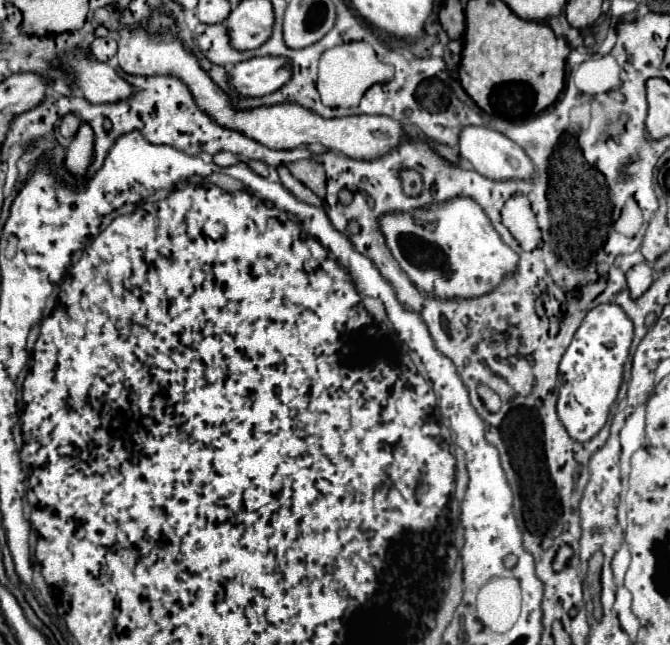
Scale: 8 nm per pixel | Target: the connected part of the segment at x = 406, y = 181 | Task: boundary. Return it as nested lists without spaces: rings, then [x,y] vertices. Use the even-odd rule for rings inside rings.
[[[403,170],[401,172],[401,182],[403,182],[403,192],[407,196],[419,196],[423,190],[423,178],[415,170]]]

